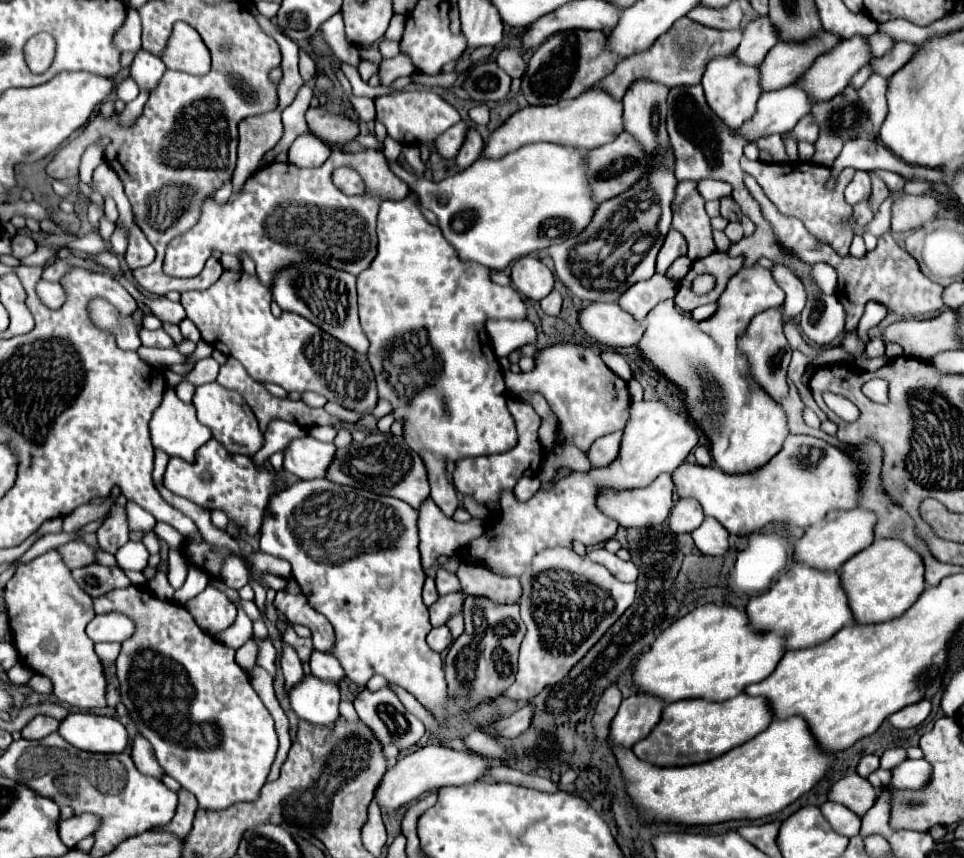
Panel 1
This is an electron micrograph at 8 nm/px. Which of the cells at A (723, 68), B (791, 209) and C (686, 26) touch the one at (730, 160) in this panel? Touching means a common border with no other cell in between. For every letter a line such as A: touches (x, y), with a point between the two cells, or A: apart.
A: touches (714, 111)
B: touches (740, 165)
C: touches (685, 85)

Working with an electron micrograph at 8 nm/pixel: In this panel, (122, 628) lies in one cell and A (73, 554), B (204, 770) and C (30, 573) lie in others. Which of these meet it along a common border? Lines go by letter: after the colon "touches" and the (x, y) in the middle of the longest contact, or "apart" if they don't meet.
A: apart
B: touches (124, 614)
C: touches (86, 631)

